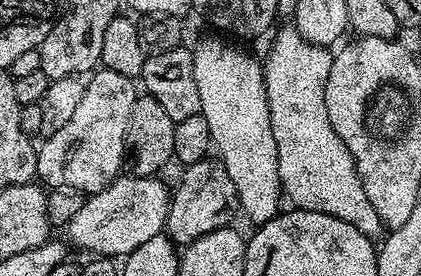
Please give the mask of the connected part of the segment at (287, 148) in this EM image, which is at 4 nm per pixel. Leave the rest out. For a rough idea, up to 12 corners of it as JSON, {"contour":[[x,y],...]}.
{"contour":[[295,26],[262,66],[293,208],[382,224],[326,113],[333,52]]}

